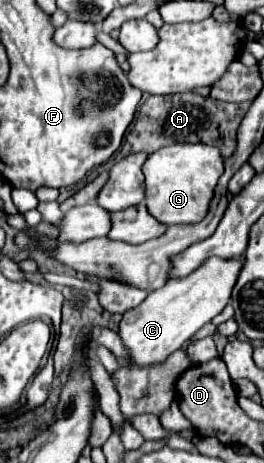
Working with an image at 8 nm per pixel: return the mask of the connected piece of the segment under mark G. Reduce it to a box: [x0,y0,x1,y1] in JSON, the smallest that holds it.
[143,144,223,226]

